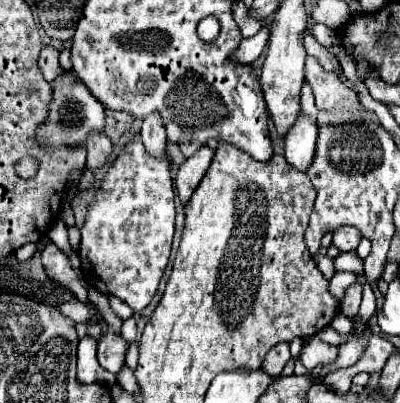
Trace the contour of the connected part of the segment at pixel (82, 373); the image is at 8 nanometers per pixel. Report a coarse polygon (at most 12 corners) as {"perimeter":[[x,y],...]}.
{"perimeter":[[82,337],[78,343],[78,381],[116,383],[96,361],[98,341]]}

